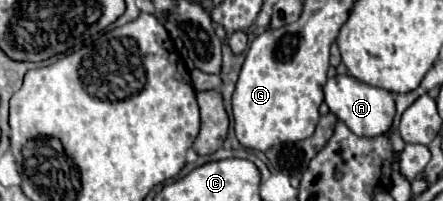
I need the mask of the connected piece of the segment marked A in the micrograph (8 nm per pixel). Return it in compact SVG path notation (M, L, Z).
M336 75L328 79L328 83L324 85L324 101L330 107L330 111L360 137L376 137L378 133L386 133L392 127L396 113L394 93L360 83L352 75Z

